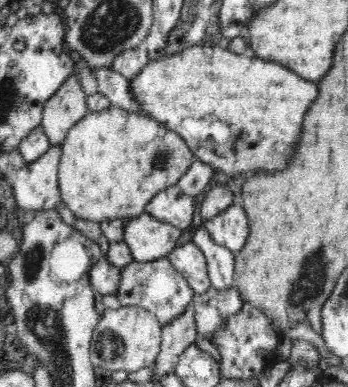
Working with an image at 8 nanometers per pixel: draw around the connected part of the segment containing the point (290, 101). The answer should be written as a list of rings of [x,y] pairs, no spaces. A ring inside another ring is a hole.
[[[204,43],[180,50],[175,49],[174,53],[165,53],[165,55],[156,60],[149,59],[145,67],[142,67],[142,70],[136,76],[132,76],[128,82],[132,98],[139,104],[140,109],[147,115],[157,119],[157,121],[160,121],[171,131],[176,131],[184,136],[188,147],[195,153],[196,159],[208,163],[213,169],[223,170],[225,181],[233,179],[234,176],[243,178],[253,172],[254,169],[267,169],[269,167],[269,172],[271,172],[279,171],[281,167],[285,167],[285,163],[289,161],[289,151],[293,151],[293,143],[295,143],[297,135],[301,133],[302,119],[304,118],[306,108],[310,106],[310,103],[313,103],[318,93],[317,83],[299,78],[293,71],[287,70],[286,67],[278,63],[254,58],[245,53],[231,53],[230,50],[223,49],[218,44],[208,45]]]

